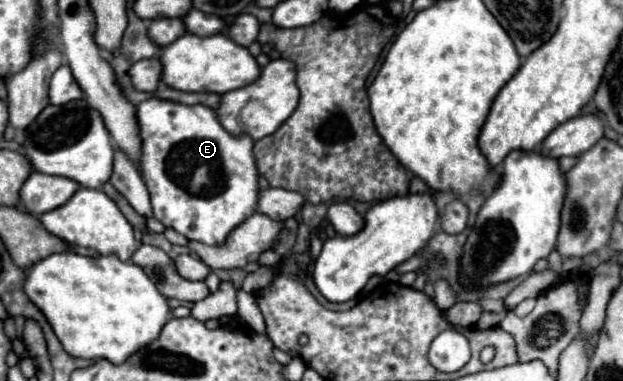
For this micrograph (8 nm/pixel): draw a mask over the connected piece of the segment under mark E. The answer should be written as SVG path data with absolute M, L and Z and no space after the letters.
M154 96L138 106L136 116L144 140L142 178L152 198L154 218L188 240L208 246L224 244L226 236L258 206L254 140L224 130L218 114L204 104L188 106Z

